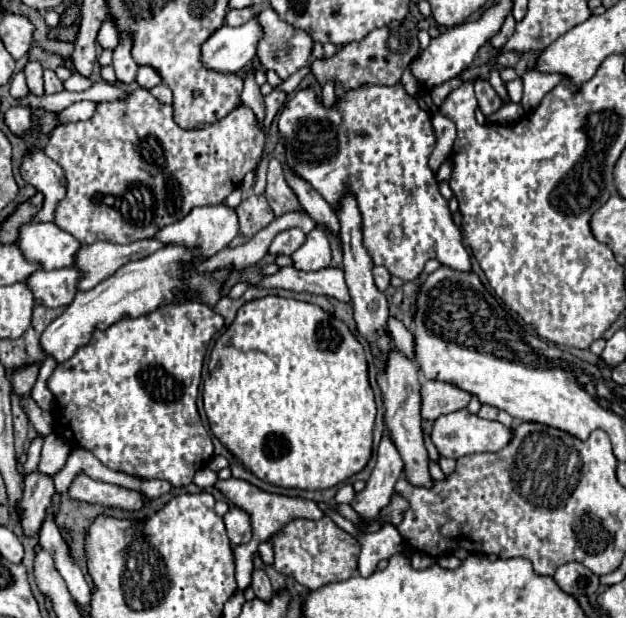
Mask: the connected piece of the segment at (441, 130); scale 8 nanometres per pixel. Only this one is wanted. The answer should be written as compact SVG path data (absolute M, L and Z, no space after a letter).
M435 116L433 126L435 126L435 134L437 134L437 144L435 144L435 150L433 150L431 158L429 158L429 166L437 174L439 166L445 162L445 158L451 152L457 130L455 130L455 122L449 120L447 116Z

